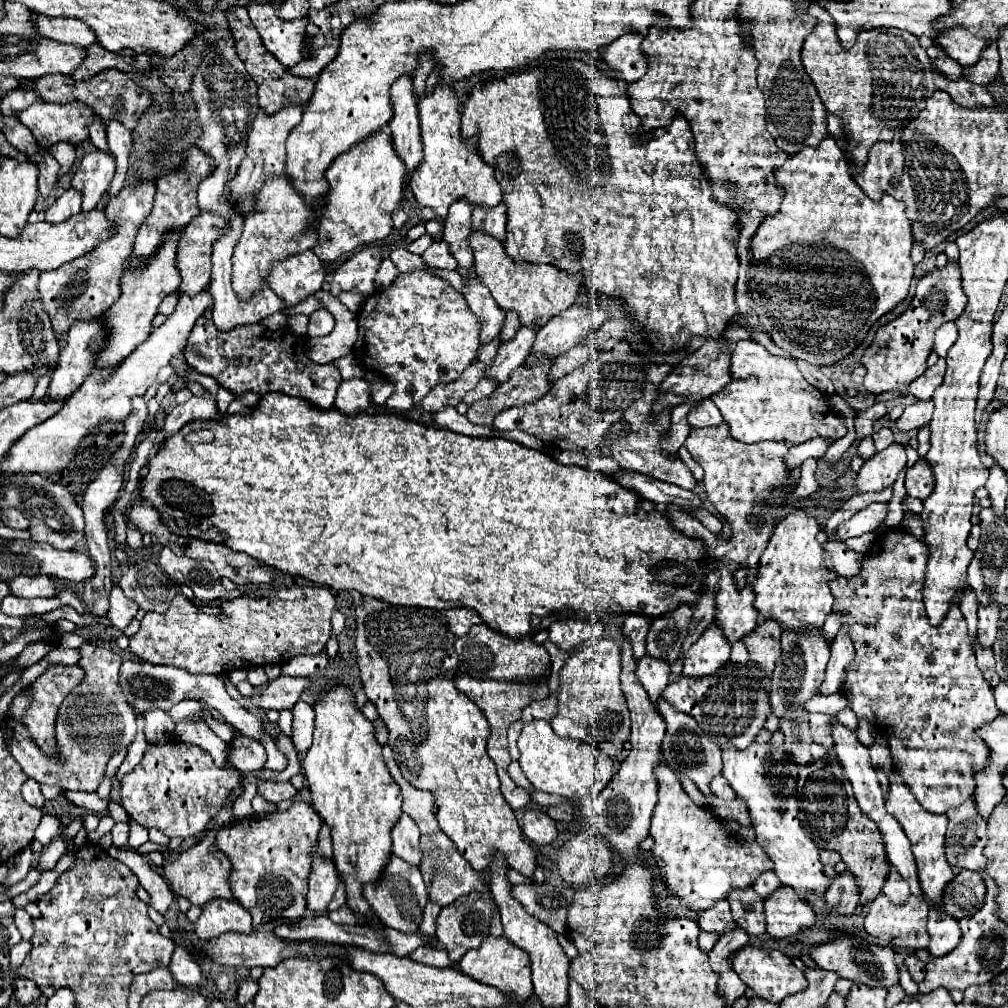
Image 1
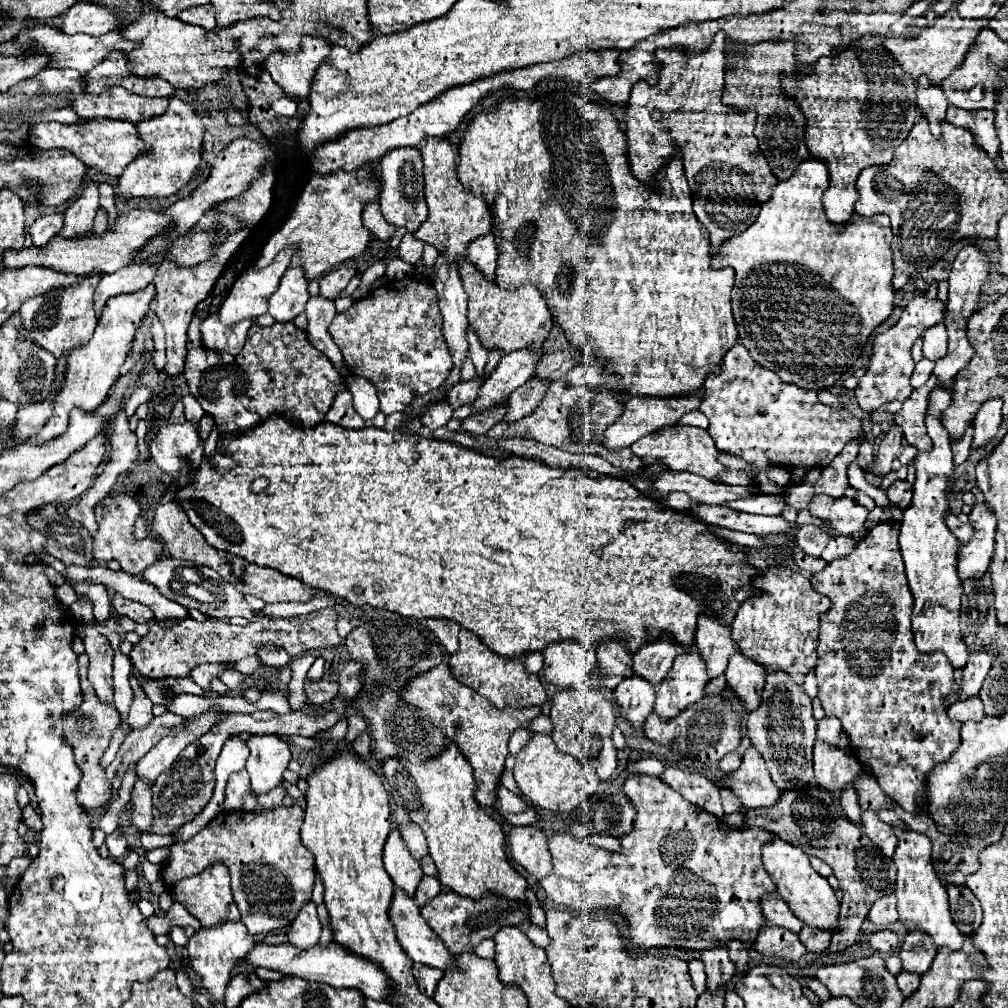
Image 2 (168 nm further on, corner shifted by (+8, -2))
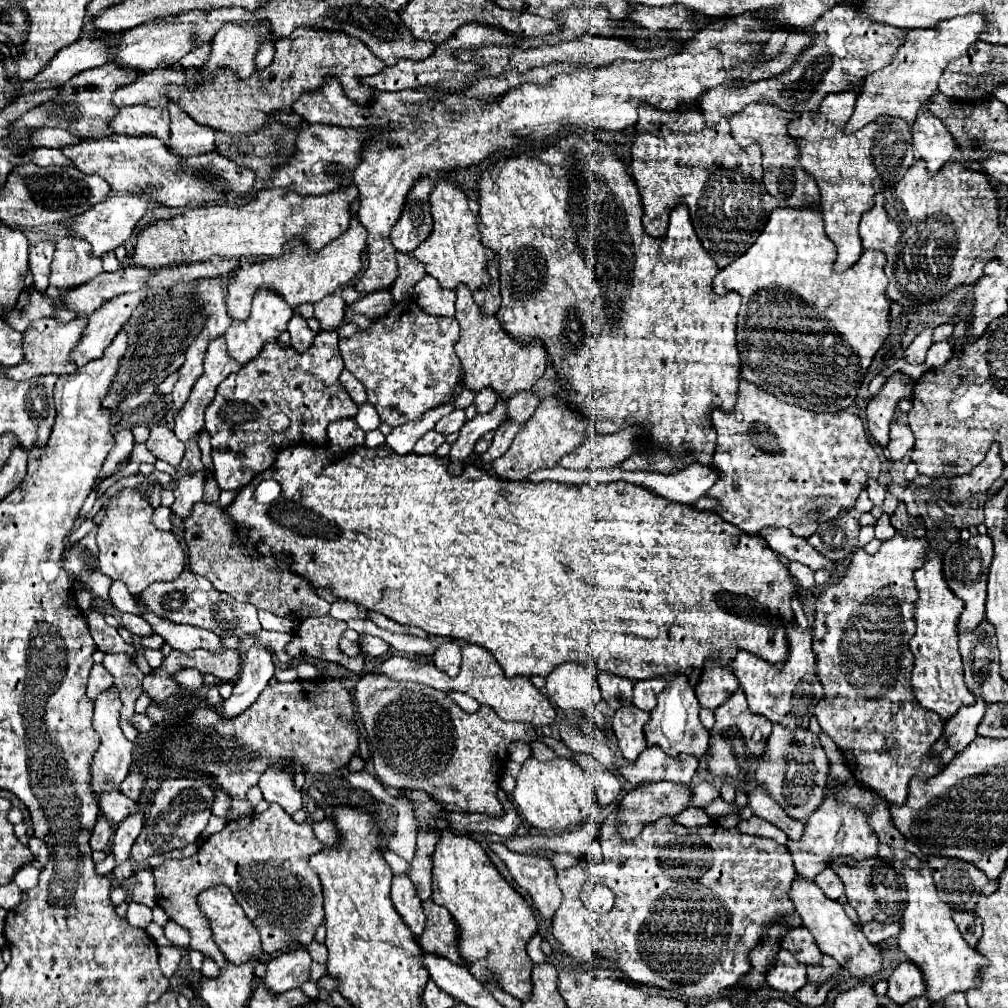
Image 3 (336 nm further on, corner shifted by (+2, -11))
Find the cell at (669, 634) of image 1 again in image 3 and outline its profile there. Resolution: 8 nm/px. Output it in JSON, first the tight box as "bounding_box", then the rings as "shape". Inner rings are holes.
{"bounding_box":[632,678,666,712],"shape":[[[652,678],[652,680],[642,680],[634,682],[634,700],[632,704],[644,712],[652,712],[656,704],[656,694],[662,692],[666,686],[664,678]]]}

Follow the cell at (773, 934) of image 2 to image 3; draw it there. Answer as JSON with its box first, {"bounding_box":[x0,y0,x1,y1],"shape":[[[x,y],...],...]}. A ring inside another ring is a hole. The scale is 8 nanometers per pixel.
{"bounding_box":[766,950,806,994],"shape":[[[780,950],[776,964],[766,974],[766,980],[770,988],[782,994],[794,994],[806,984],[806,966],[798,964],[790,952]]]}

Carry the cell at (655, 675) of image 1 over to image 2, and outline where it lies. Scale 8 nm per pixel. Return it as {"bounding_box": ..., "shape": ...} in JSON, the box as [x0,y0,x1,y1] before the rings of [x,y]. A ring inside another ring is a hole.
{"bounding_box":[614,675,656,729],"shape":[[[632,675],[616,687],[614,699],[616,705],[620,707],[620,715],[626,717],[636,729],[640,729],[646,717],[652,713],[656,701],[656,689],[652,683],[644,683],[644,679]]]}

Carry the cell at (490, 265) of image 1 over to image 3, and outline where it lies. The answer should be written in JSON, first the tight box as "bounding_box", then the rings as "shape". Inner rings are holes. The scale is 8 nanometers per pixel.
{"bounding_box":[456,284,548,400],"shape":[[[460,284],[456,288],[456,320],[460,322],[460,338],[456,342],[456,354],[464,366],[464,388],[478,392],[492,388],[504,400],[510,400],[516,392],[530,390],[544,374],[548,356],[542,344],[520,344],[506,334],[496,316],[482,316],[472,300],[472,292]]]}

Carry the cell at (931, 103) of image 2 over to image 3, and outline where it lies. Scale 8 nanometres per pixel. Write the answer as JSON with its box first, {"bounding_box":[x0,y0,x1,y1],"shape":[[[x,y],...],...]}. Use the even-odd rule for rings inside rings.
{"bounding_box":[912,108,956,176],"shape":[[[922,108],[912,124],[912,146],[914,158],[926,162],[930,176],[934,176],[956,150],[954,138],[944,124],[928,112],[928,108]]]}

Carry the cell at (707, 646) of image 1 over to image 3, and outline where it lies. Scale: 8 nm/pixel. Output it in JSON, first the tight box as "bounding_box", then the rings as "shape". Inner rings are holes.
{"bounding_box":[644,676,708,760],"shape":[[[672,676],[666,684],[666,688],[658,694],[658,704],[650,714],[650,722],[644,726],[644,736],[648,746],[658,746],[662,748],[668,756],[680,756],[680,754],[690,754],[698,760],[704,758],[706,748],[708,748],[708,734],[700,726],[698,720],[700,704],[690,688],[686,676]]]}

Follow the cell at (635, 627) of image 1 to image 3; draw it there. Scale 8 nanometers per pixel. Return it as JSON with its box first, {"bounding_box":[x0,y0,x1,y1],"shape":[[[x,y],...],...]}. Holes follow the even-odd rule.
{"bounding_box":[598,672,632,710],"shape":[[[598,672],[598,682],[602,688],[602,698],[612,710],[618,710],[618,708],[624,708],[626,704],[630,704],[632,680],[614,676],[608,672]]]}

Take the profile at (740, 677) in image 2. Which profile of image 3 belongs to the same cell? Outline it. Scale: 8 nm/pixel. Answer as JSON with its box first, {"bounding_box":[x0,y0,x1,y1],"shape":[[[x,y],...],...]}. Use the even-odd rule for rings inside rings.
{"bounding_box":[706,688,772,782],"shape":[[[740,688],[714,712],[714,726],[710,730],[710,738],[720,738],[720,740],[710,740],[708,746],[708,758],[706,758],[706,770],[716,774],[716,776],[728,776],[738,782],[754,782],[756,774],[756,762],[766,754],[766,740],[772,732],[772,724],[764,716],[756,716],[748,710],[746,696],[740,692]]]}

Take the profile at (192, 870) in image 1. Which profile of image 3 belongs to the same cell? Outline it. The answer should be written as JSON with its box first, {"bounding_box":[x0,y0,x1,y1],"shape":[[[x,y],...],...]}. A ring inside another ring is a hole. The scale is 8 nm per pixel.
{"bounding_box":[198,886,264,964],"shape":[[[212,886],[212,888],[204,890],[198,896],[198,906],[206,914],[206,918],[210,920],[210,926],[212,926],[212,932],[214,932],[214,942],[226,954],[228,962],[244,964],[244,962],[262,958],[264,950],[262,950],[262,942],[260,942],[258,930],[252,926],[252,922],[244,914],[242,906],[234,900],[234,896],[232,896],[228,886]]]}

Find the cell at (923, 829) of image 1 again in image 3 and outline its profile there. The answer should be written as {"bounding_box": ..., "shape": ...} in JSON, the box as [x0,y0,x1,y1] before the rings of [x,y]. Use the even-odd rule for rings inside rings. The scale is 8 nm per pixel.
{"bounding_box":[898,862,986,1004],"shape":[[[924,862],[920,870],[904,870],[908,888],[908,906],[904,910],[902,928],[898,934],[898,948],[906,958],[916,964],[926,980],[926,998],[936,1004],[952,992],[966,992],[978,986],[980,968],[986,968],[986,956],[980,956],[970,948],[952,920],[952,910],[938,898],[936,886],[932,882],[932,872]]]}

